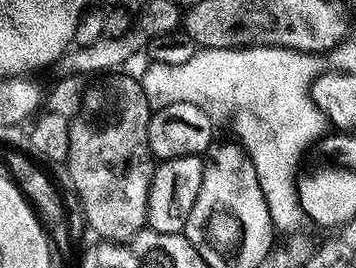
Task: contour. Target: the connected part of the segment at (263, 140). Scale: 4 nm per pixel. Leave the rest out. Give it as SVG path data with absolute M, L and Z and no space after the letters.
M200 48L182 62L174 65L164 61L150 63L142 75L144 93L153 110L170 106L174 102L190 102L213 109L221 108L232 119L232 128L236 131L235 139L252 160L270 210L272 227L277 233L292 234L306 220L300 206L297 192L297 179L300 171L300 159L312 143L319 141L329 131L330 123L324 111L312 100L312 81L322 72L321 57L311 52L297 52L293 48Z

